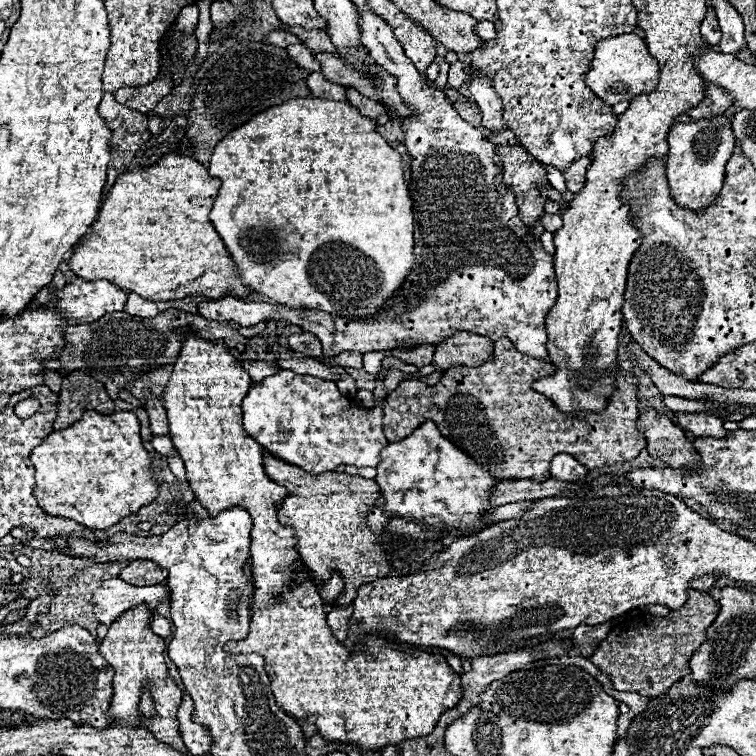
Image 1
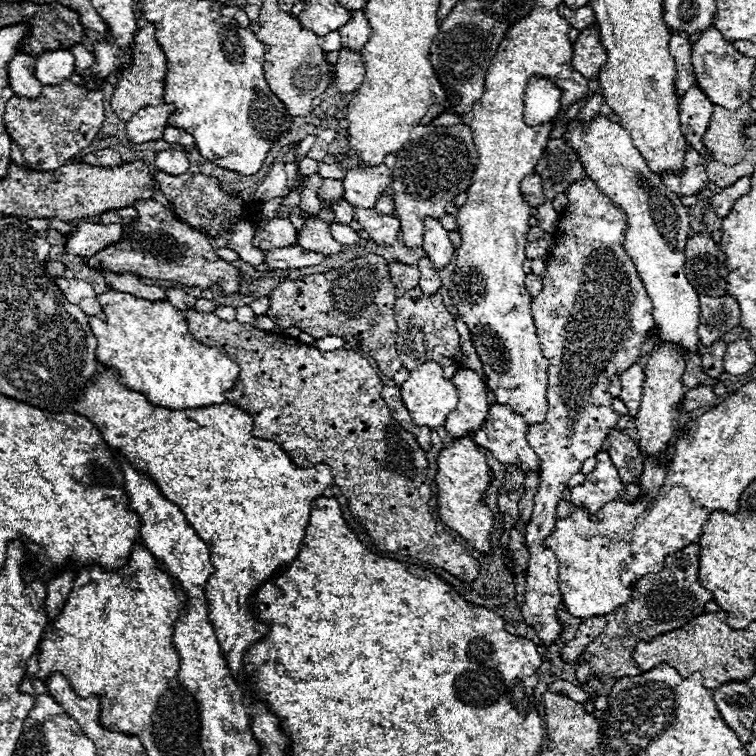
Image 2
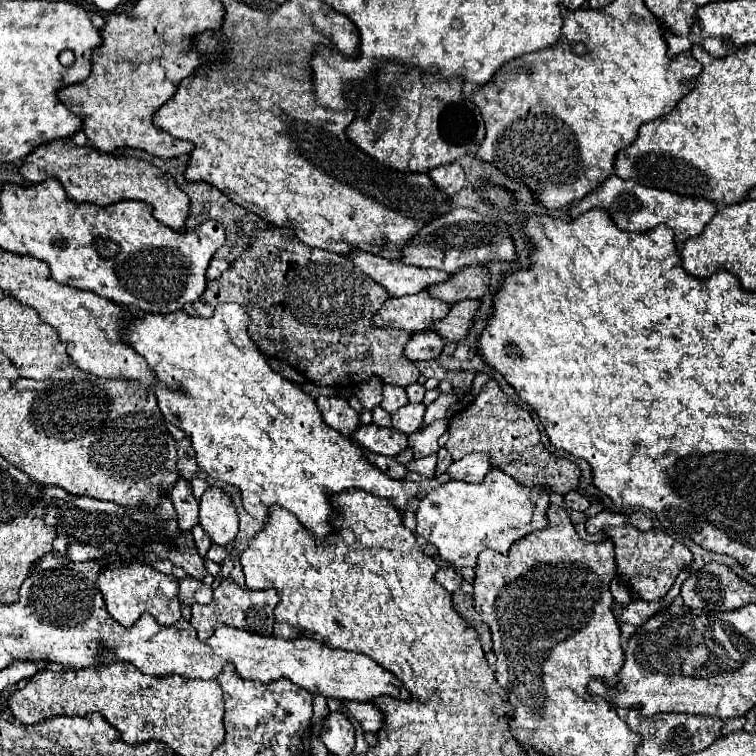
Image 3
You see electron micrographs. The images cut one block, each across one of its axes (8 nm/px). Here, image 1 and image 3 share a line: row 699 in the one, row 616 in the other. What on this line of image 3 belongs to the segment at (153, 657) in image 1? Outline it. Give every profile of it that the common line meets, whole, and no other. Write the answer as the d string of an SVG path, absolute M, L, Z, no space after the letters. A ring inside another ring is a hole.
M130 562L114 568L104 568L98 576L98 588L104 596L106 610L110 616L122 626L132 626L140 614L148 612L162 626L172 626L182 618L178 594L178 580L174 576L166 576L142 562Z

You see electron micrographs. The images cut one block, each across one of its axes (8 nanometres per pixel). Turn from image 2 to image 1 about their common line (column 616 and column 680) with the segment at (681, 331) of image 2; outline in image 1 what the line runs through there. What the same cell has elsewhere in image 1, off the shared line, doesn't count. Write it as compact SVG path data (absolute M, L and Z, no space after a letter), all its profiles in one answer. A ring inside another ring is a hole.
M724 116L714 120L696 120L688 124L676 124L668 134L668 158L666 158L666 178L672 198L682 208L694 212L704 212L720 194L724 166L734 154L734 134Z

